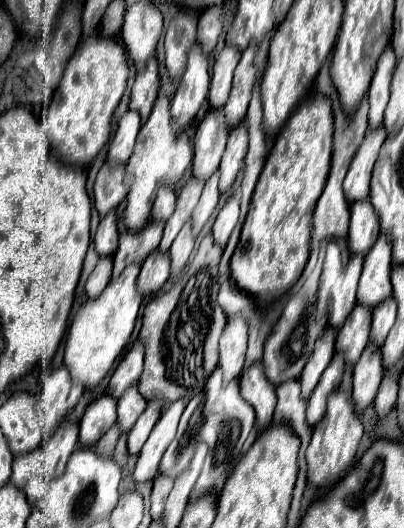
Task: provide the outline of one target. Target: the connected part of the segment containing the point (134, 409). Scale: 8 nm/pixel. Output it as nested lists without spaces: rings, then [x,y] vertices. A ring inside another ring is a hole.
[[[132,385],[126,389],[124,397],[118,399],[118,427],[120,433],[128,433],[136,423],[136,417],[146,409],[146,399],[138,393],[138,387]]]

